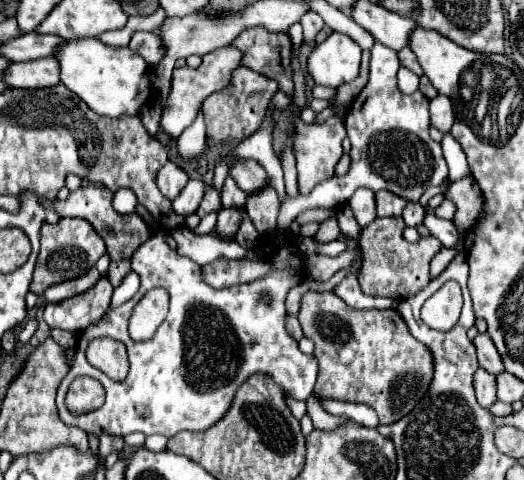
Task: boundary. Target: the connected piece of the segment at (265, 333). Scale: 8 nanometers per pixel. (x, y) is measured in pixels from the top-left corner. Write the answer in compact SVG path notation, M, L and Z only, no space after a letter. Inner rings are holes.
M159 229L147 243L143 243L143 247L135 251L131 267L141 277L141 287L135 297L131 297L119 309L111 309L107 317L93 323L79 335L73 367L62 380L56 395L61 420L66 425L95 435L129 435L135 431L147 435L149 419L155 433L165 437L173 437L179 431L207 431L227 413L235 391L257 371L267 371L281 389L297 395L301 393L301 399L313 395L313 383L317 381L319 371L317 359L301 353L297 341L293 341L285 331L285 295L295 281L301 279L301 273L271 271L267 277L253 283L233 285L217 291L203 283L199 265L177 255L177 251L167 245L167 235L169 231ZM155 287L169 291L169 315L159 325L153 339L133 341L127 333L127 321L139 299ZM261 297L267 297L269 305L263 305ZM103 335L115 337L115 341L121 341L127 347L131 369L125 381L109 379L105 373L89 365L85 357L87 343ZM155 371L159 371L159 381ZM83 376L99 379L107 391L107 399L91 413L73 415L65 407L65 397L73 379Z

